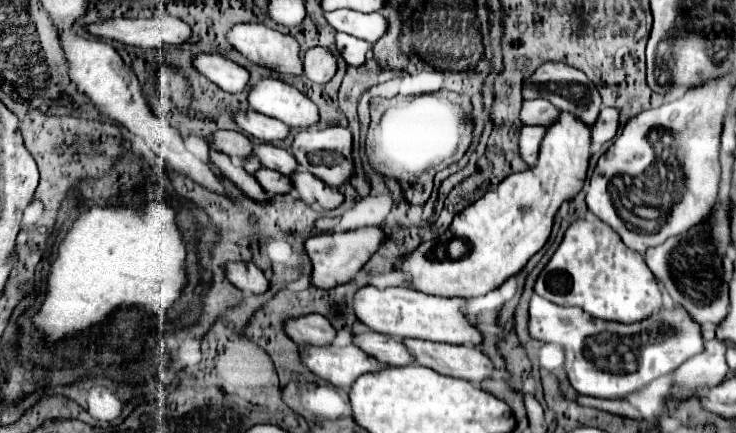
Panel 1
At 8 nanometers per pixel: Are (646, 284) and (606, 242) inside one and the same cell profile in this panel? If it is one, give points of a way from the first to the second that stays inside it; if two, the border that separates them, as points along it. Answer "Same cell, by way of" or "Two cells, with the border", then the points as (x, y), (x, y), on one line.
Same cell, by way of (620, 277), (601, 264)

